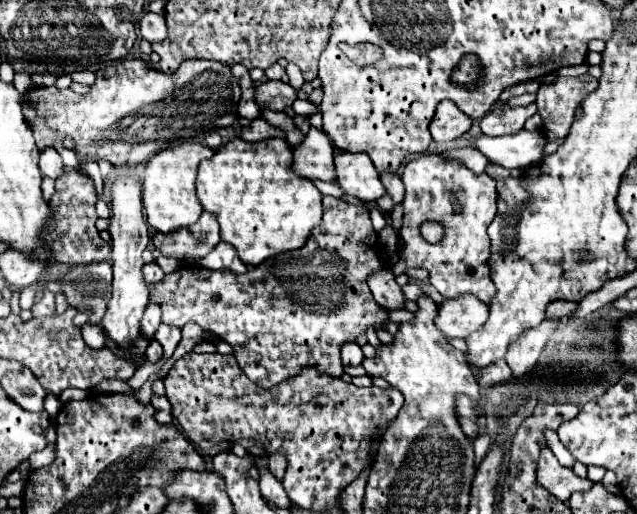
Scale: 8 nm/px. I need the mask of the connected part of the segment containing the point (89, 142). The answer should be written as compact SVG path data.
M144 59L112 61L96 73L96 83L88 93L36 87L24 95L22 111L40 151L52 147L54 139L70 135L78 153L134 169L166 147L196 141L200 135L232 127L238 121L238 81L232 75L220 75L214 67L218 67L214 61L190 59L168 75L150 67Z

